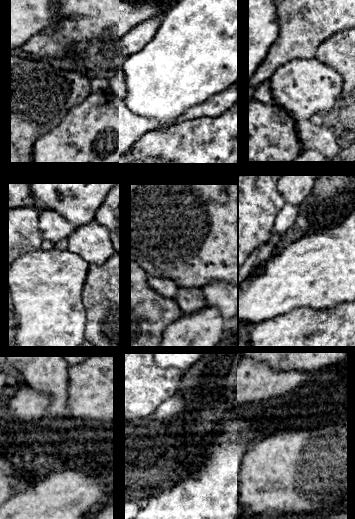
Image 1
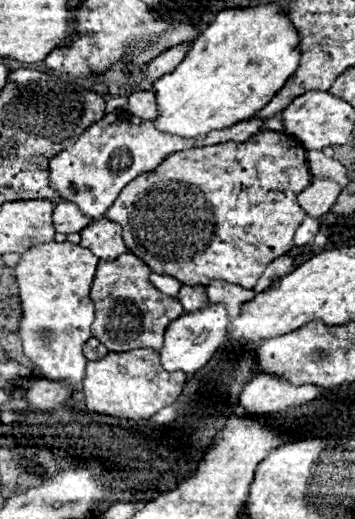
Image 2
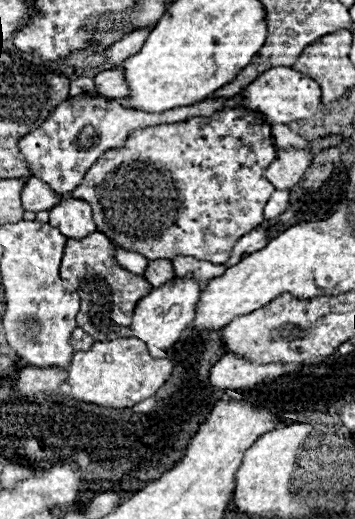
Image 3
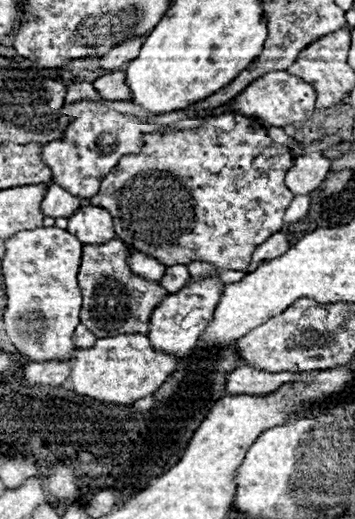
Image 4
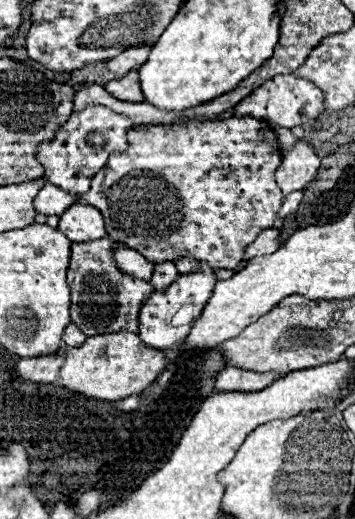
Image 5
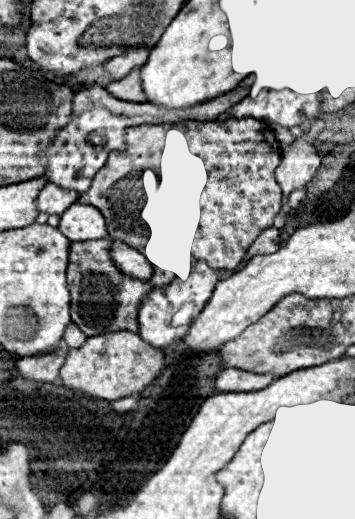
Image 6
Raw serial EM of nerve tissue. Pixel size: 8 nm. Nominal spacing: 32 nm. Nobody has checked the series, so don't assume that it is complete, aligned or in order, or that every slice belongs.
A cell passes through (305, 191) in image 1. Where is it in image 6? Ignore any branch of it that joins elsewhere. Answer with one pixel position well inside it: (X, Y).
(300, 162)

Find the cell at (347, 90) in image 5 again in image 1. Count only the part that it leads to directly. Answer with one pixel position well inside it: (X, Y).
(346, 51)

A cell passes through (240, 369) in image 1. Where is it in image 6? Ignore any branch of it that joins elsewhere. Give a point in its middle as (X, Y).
(231, 380)

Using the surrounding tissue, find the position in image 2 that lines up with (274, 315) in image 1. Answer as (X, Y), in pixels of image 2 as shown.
(287, 330)

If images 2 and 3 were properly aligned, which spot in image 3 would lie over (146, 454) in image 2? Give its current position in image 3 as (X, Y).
(134, 442)

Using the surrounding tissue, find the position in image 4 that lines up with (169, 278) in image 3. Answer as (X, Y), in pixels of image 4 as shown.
(187, 285)

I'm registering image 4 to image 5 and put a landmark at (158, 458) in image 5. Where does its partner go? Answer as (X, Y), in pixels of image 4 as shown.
(168, 460)

